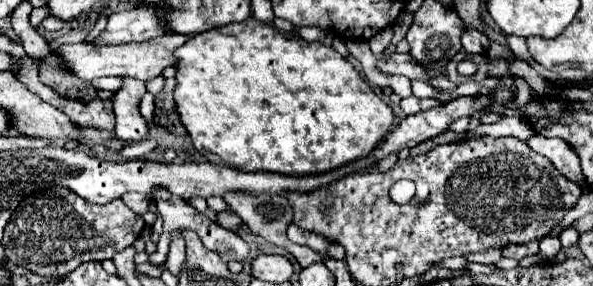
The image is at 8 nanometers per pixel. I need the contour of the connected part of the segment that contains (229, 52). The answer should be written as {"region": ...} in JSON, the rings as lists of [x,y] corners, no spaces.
{"region":[[[253,17],[245,19],[245,23],[229,23],[229,27],[215,27],[213,31],[203,31],[199,35],[193,35],[185,45],[181,45],[175,51],[175,57],[179,59],[177,67],[177,87],[175,87],[175,103],[177,111],[181,115],[181,123],[185,125],[187,133],[191,135],[191,141],[195,149],[215,165],[227,165],[235,167],[239,171],[269,171],[279,175],[291,175],[291,177],[303,177],[303,175],[319,175],[327,171],[335,171],[339,167],[345,167],[347,163],[365,159],[371,155],[371,151],[383,143],[387,133],[393,127],[395,115],[393,109],[371,89],[371,85],[359,75],[359,71],[343,59],[339,53],[335,53],[331,47],[319,45],[319,43],[307,43],[301,37],[295,37],[293,33],[279,31],[271,23],[261,23]]]}

